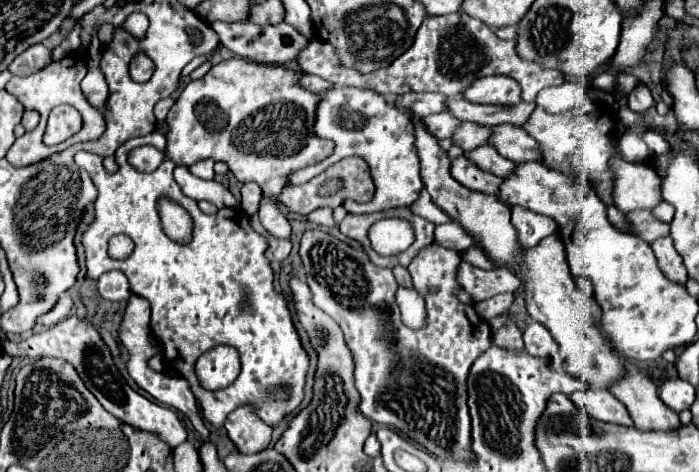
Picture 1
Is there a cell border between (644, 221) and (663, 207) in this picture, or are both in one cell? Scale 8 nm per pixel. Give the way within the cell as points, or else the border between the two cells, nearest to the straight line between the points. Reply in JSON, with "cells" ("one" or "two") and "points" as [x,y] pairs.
{"cells":"two","points":[[653,209],[653,215],[658,220],[661,220],[662,222],[665,222],[666,224],[670,225]]}

